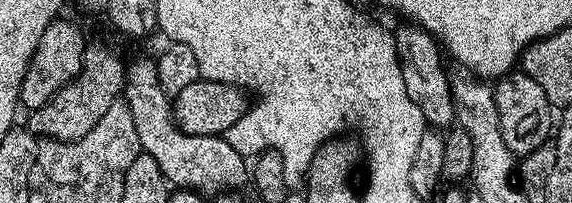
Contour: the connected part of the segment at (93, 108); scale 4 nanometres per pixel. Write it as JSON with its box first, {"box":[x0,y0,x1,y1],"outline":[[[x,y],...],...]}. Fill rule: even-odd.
{"box":[26,43,125,141],"outline":[[[89,43],[84,50],[84,61],[80,72],[58,94],[46,102],[46,106],[33,109],[26,127],[35,136],[51,140],[76,141],[85,137],[98,124],[98,119],[110,108],[115,100],[121,99],[125,86],[125,65],[108,48]]]}

